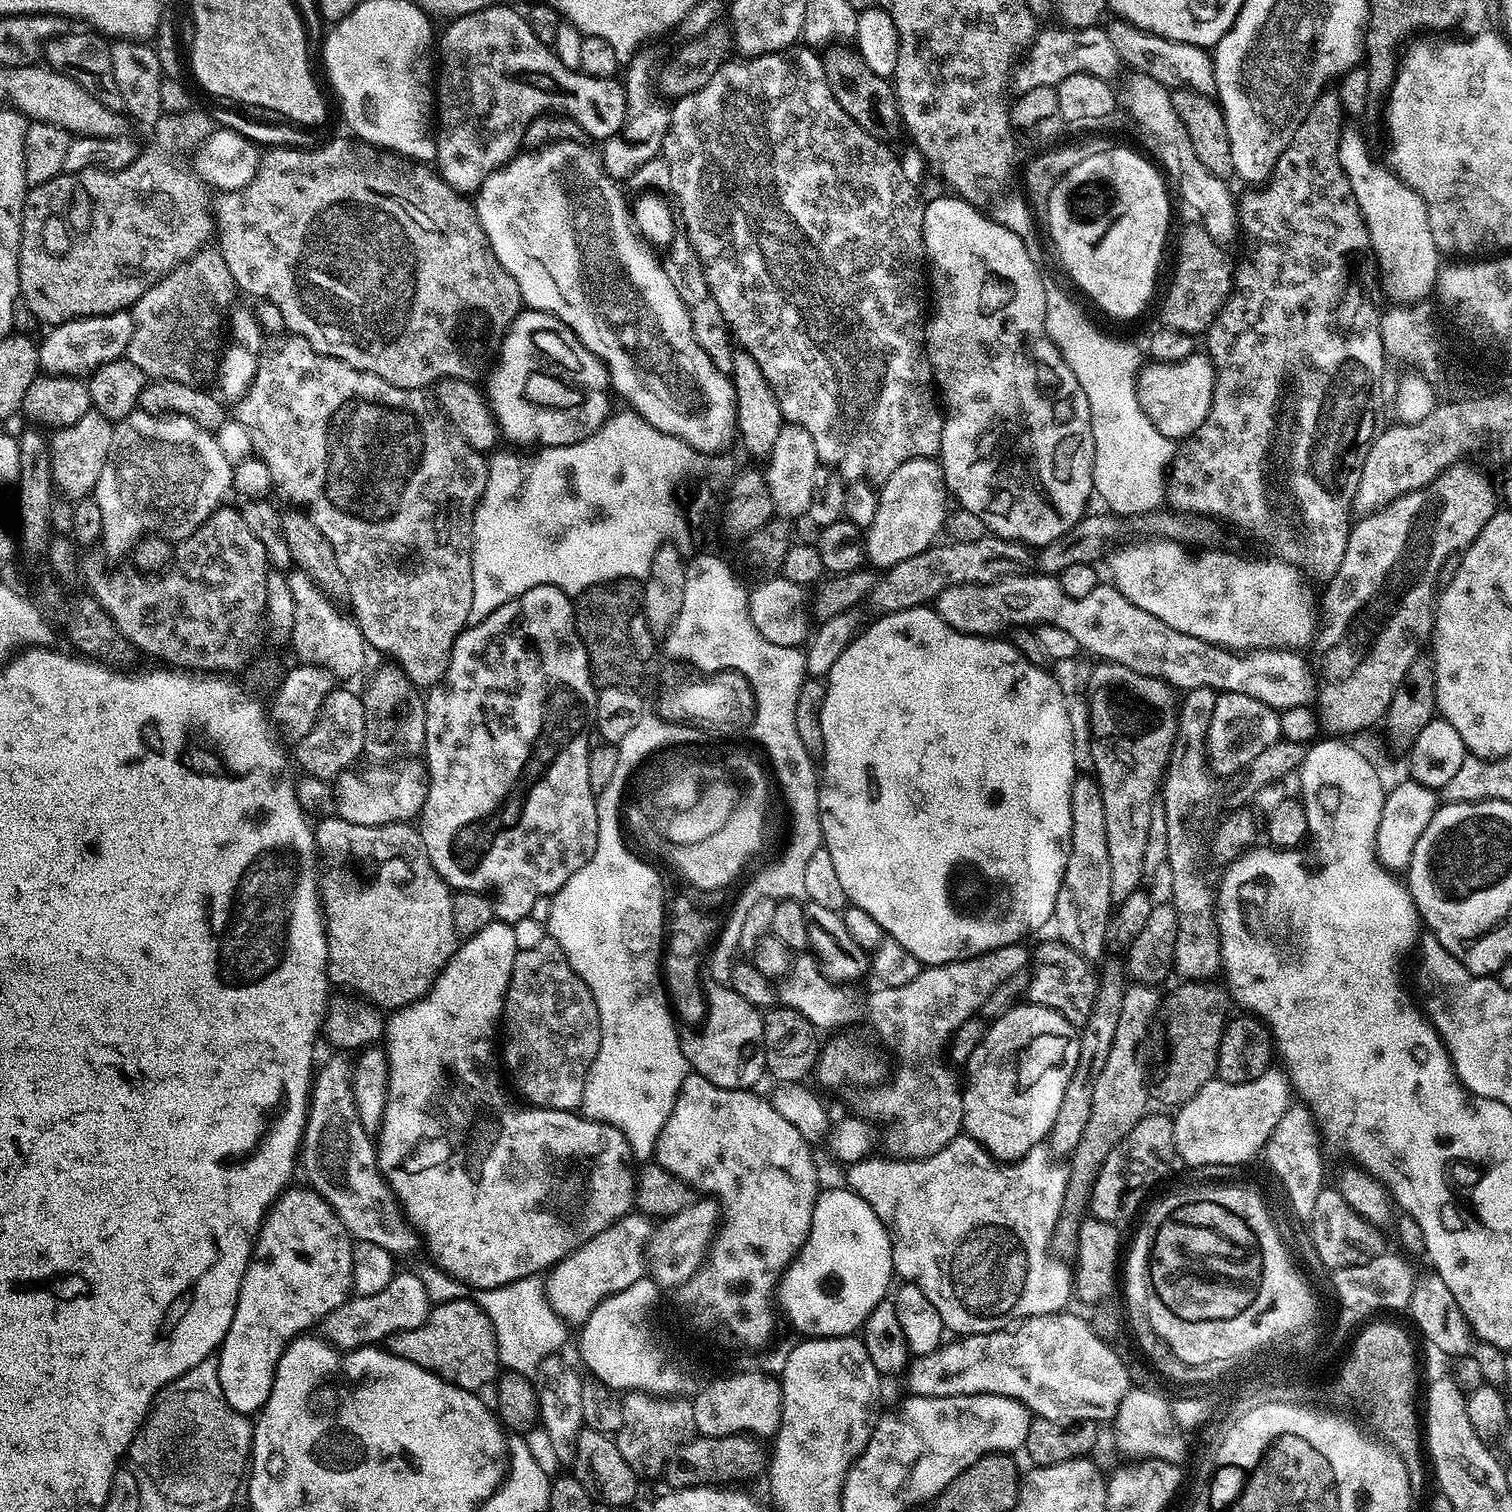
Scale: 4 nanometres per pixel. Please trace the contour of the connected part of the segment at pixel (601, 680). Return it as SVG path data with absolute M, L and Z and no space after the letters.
M608 580L604 584L590 586L575 597L576 633L580 635L580 641L588 655L588 668L592 672L592 682L597 689L622 687L636 690L640 688L640 679L644 676L645 665L638 658L630 642L630 622L641 611L643 598L644 589L641 581L638 580Z

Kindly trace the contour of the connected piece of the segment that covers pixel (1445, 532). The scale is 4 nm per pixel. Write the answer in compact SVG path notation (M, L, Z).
M1469 462L1451 464L1445 472L1441 472L1438 478L1434 478L1426 486L1418 490L1408 492L1405 496L1399 496L1394 502L1387 504L1385 508L1378 508L1374 512L1361 515L1352 525L1352 532L1348 535L1346 542L1346 554L1338 566L1338 570L1333 574L1331 580L1327 581L1324 592L1324 620L1319 625L1314 636L1314 649L1316 648L1316 664L1314 660L1314 672L1318 677L1318 683L1314 688L1314 711L1319 719L1319 727L1328 734L1344 734L1340 732L1360 732L1363 728L1368 728L1371 724L1379 725L1383 721L1390 702L1394 698L1394 690L1402 682L1406 670L1425 651L1432 635L1434 623L1434 605L1438 600L1438 584L1436 579L1440 576L1440 571L1444 568L1444 563L1451 558L1452 552L1463 553L1469 544L1473 544L1478 538L1478 534L1490 522L1490 518L1498 511L1496 505L1496 494L1498 498L1498 488L1488 481L1488 476L1484 472L1479 472L1474 465Z

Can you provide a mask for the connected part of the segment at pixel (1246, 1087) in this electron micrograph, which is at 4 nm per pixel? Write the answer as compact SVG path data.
M1269 1070L1254 1082L1231 1084L1219 1078L1213 1078L1202 1086L1194 1098L1179 1105L1172 1125L1174 1126L1174 1142L1176 1155L1182 1161L1193 1164L1196 1168L1208 1168L1211 1164L1244 1164L1251 1156L1261 1155L1264 1146L1271 1137L1271 1132L1278 1126L1279 1119L1290 1107L1290 1085L1287 1075L1280 1070Z

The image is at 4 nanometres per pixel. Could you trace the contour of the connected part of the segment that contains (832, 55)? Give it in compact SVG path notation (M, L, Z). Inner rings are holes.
M833 42L823 49L822 59L826 82L830 86L832 96L854 118L862 130L866 130L877 140L892 142L899 132L902 132L900 106L896 99L896 90L891 79L874 74L870 66L861 58L855 47L844 42Z

